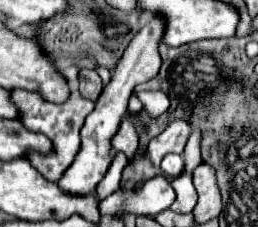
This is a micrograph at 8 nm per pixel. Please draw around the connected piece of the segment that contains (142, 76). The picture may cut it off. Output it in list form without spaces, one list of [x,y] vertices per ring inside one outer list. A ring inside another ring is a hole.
[[[152,20],[150,24],[144,24],[142,30],[132,38],[128,48],[124,50],[120,62],[116,64],[112,72],[110,84],[104,88],[100,100],[96,102],[94,112],[86,118],[86,124],[82,128],[82,148],[74,160],[74,164],[64,172],[64,176],[58,180],[58,186],[64,194],[70,196],[88,196],[96,190],[96,184],[104,178],[110,162],[112,162],[112,146],[110,138],[116,134],[120,120],[124,118],[128,104],[126,100],[130,98],[130,92],[134,92],[136,84],[144,84],[150,78],[154,78],[160,70],[160,54],[158,54],[158,32],[162,32],[162,24],[158,20]]]

